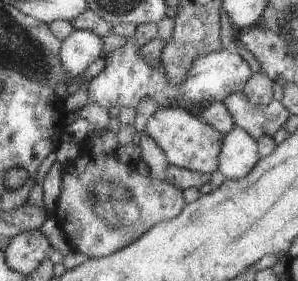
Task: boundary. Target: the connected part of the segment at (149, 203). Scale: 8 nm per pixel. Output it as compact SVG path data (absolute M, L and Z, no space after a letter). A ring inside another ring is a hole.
M95 129L79 143L79 156L62 165L60 193L52 215L71 248L86 257L104 257L143 235L161 221L171 220L187 206L181 190L161 179L137 174L115 158L116 132Z

